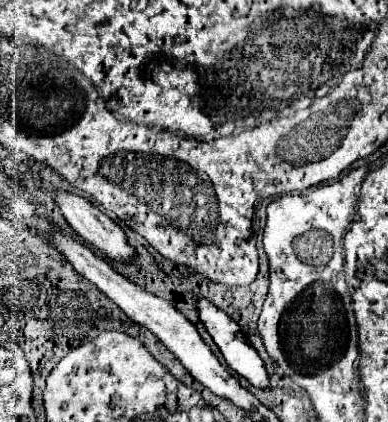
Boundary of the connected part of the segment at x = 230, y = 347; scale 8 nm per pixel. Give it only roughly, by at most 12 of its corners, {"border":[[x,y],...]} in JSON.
{"border":[[197,298],[199,320],[229,368],[267,388],[265,366],[237,322]]}

